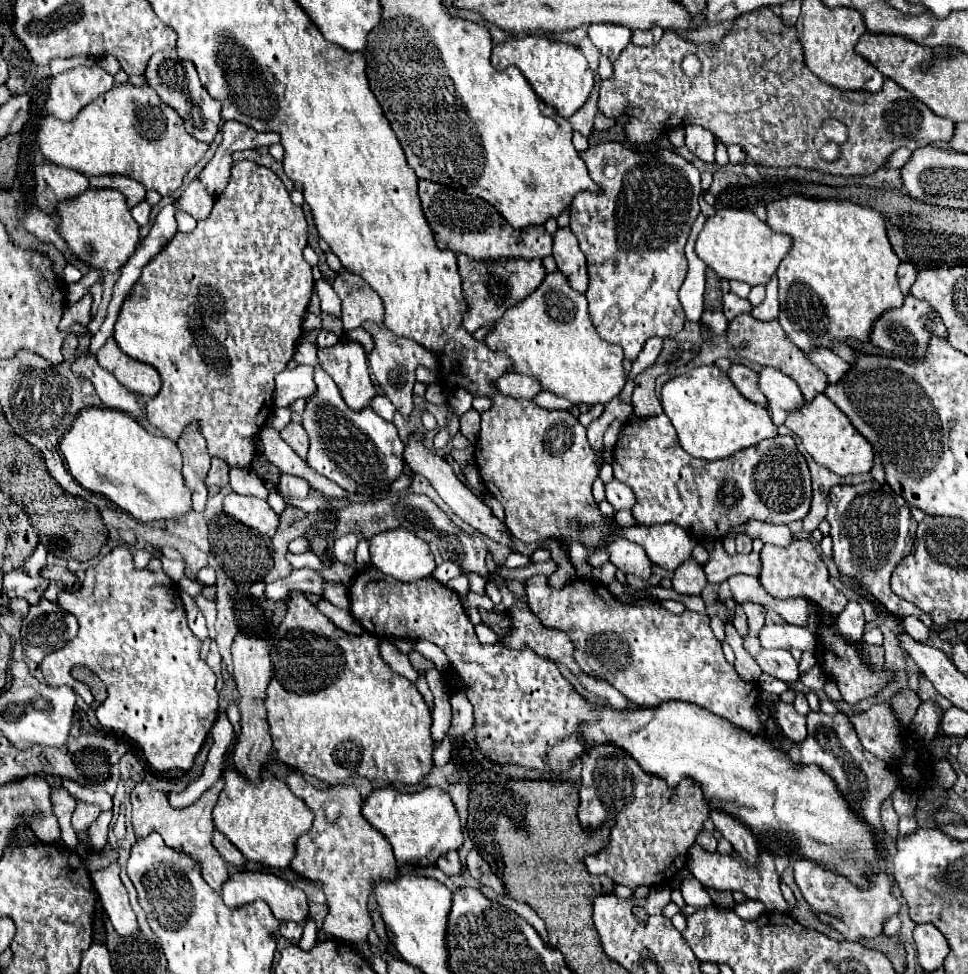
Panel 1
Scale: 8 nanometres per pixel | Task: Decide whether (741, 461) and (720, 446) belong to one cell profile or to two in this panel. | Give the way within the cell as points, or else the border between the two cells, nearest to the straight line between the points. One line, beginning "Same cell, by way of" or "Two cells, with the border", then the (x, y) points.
Two cells, with the border (681, 446), (683, 451), (688, 452), (694, 458), (719, 460), (720, 458), (727, 458), (744, 448), (755, 446), (762, 442), (762, 440), (773, 438)

